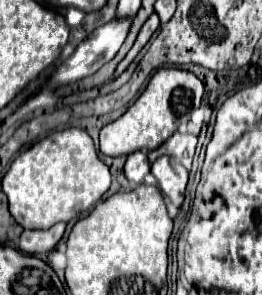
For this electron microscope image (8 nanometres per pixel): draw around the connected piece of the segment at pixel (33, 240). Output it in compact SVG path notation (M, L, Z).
M57 223L45 231L23 231L19 249L23 253L29 253L29 255L47 253L61 241L63 233L65 233L65 223Z

